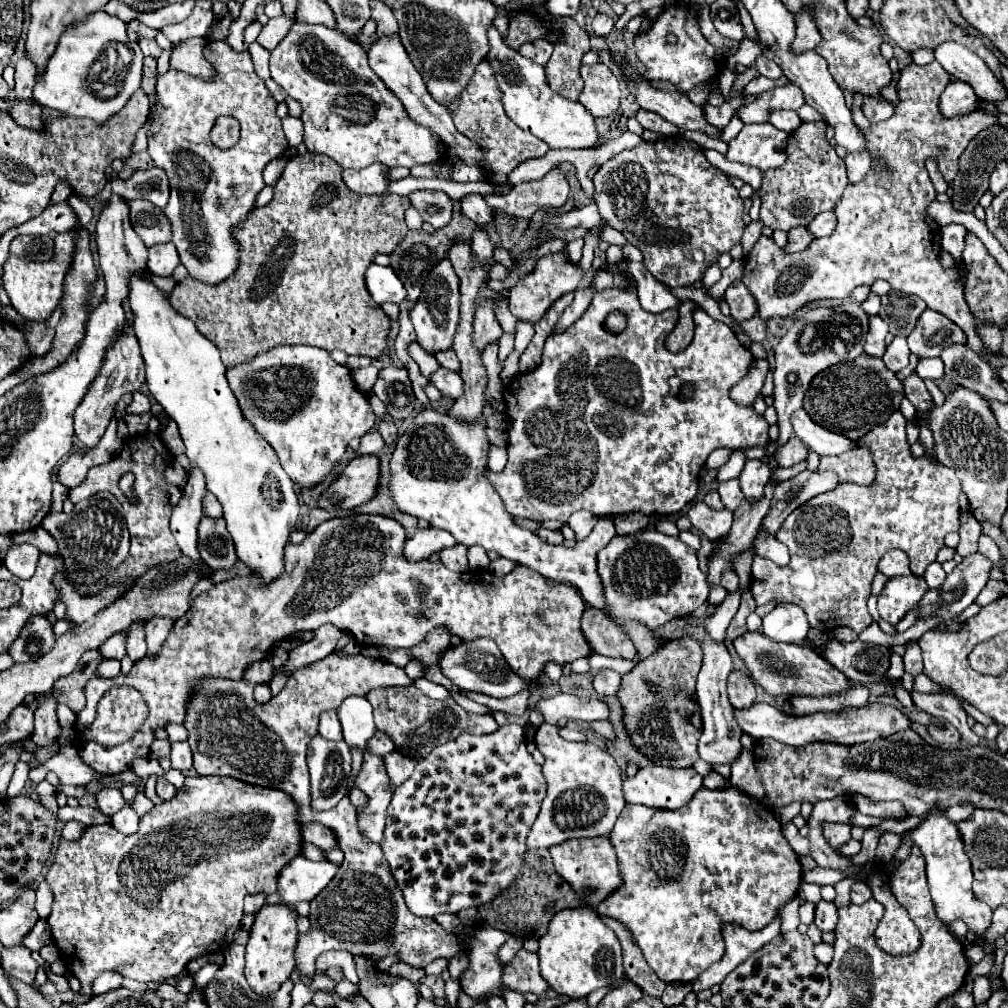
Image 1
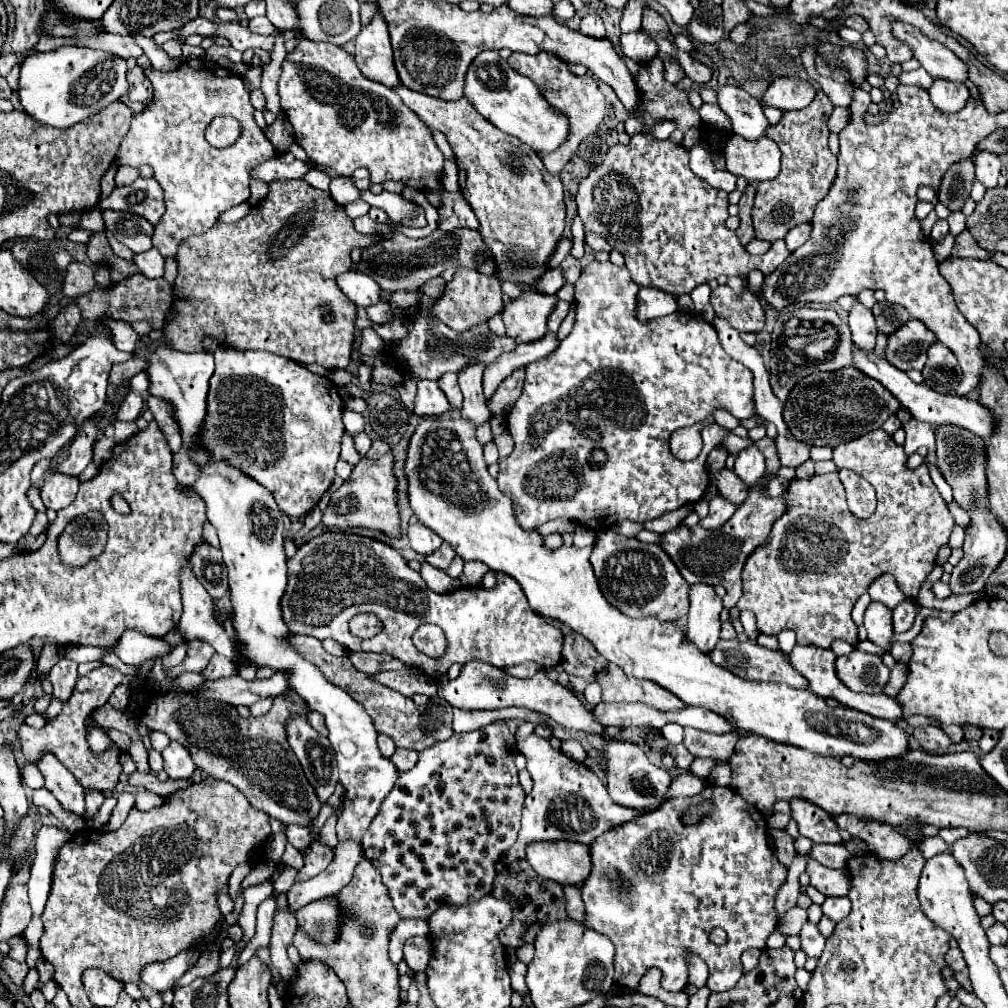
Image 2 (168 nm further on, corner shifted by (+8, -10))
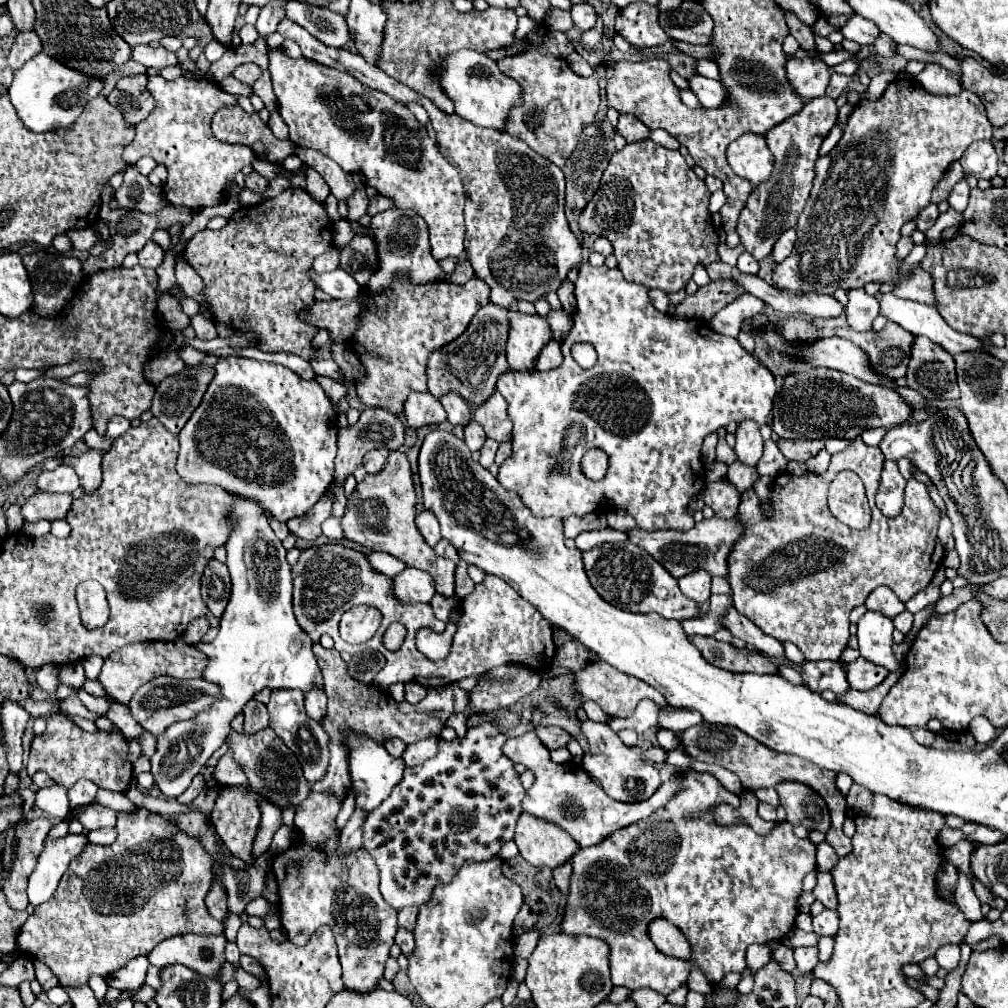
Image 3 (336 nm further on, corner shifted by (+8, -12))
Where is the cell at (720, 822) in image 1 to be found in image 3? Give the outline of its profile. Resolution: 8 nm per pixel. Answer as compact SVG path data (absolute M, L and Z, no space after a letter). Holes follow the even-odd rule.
M690 770L678 772L676 776L680 778L680 790L668 800L668 804L658 808L646 820L612 832L600 844L578 848L572 856L574 870L560 922L562 932L566 934L584 934L608 944L610 972L616 986L626 986L630 990L648 986L664 996L686 984L692 966L702 970L710 984L718 984L728 972L744 972L744 954L750 944L782 940L792 932L798 916L802 878L816 868L816 844L808 838L796 838L790 822L778 822L766 836L756 834L746 824L730 828L718 826L712 816L714 808L720 804L738 808L740 798L728 792L708 772ZM654 918L666 918L680 928L692 948L690 960L658 952L648 936L648 924Z

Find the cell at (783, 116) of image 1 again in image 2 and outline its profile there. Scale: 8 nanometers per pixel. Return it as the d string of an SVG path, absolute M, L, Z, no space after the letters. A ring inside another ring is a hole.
M718 86L716 94L718 106L732 120L732 128L736 134L748 140L756 140L770 128L770 122L764 116L762 108L760 106L752 108L752 102L758 100L754 100L746 90L738 86Z

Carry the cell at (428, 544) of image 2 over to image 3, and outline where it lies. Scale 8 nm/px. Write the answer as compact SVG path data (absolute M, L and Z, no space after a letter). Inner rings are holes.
M422 510L418 516L416 516L416 526L418 530L422 532L422 536L426 538L426 542L430 546L438 544L438 540L442 538L440 536L440 524L436 520L436 516L430 512L430 510Z

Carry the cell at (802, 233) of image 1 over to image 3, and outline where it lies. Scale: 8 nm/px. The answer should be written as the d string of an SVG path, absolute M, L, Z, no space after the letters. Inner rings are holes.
M640 140L626 144L622 150L614 152L608 168L604 170L602 184L586 210L580 216L580 230L584 234L606 236L614 246L614 256L624 278L638 282L646 288L660 288L664 292L676 292L686 286L692 278L694 266L702 262L704 266L718 260L716 246L718 234L714 232L712 218L708 212L710 190L686 164L678 150L666 150L650 140Z

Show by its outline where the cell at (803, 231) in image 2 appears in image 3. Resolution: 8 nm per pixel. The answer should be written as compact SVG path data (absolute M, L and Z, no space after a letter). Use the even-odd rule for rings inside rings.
M790 228L790 230L786 230L786 232L776 240L774 250L772 250L774 260L776 260L776 262L782 262L784 258L788 258L788 254L790 254L792 248L794 248L794 242L796 242L796 230Z

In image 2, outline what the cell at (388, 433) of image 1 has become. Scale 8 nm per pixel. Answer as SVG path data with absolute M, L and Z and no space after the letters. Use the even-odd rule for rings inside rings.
M378 438L378 440L372 442L370 450L368 450L366 456L368 456L368 458L380 458L380 456L384 456L388 450L390 450L390 446L388 446L384 440Z

